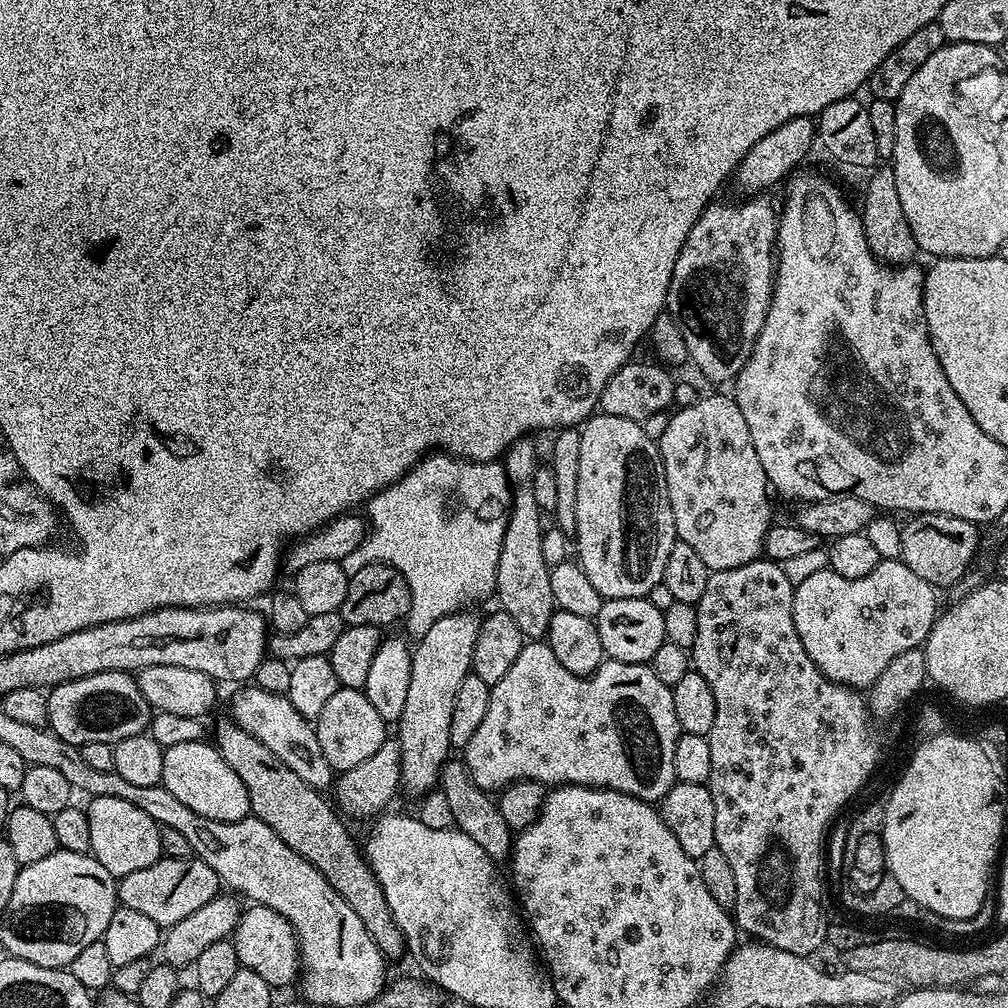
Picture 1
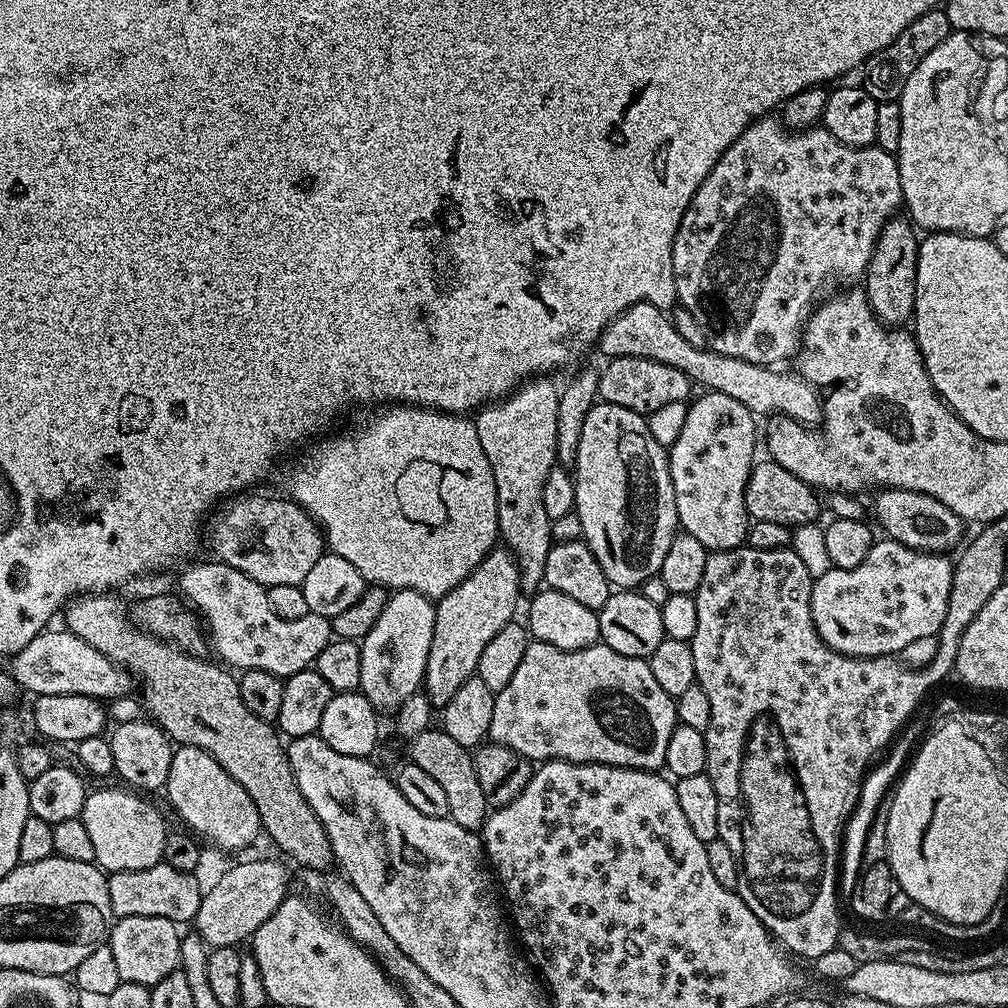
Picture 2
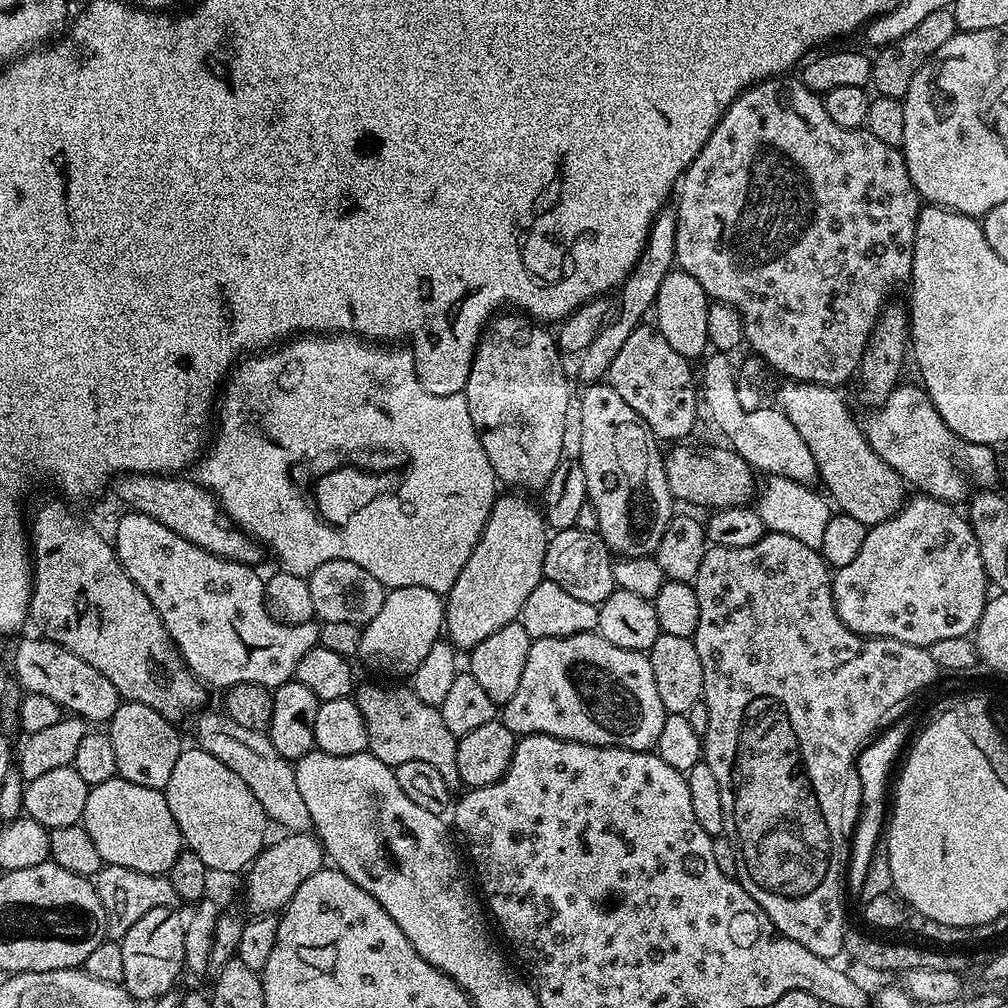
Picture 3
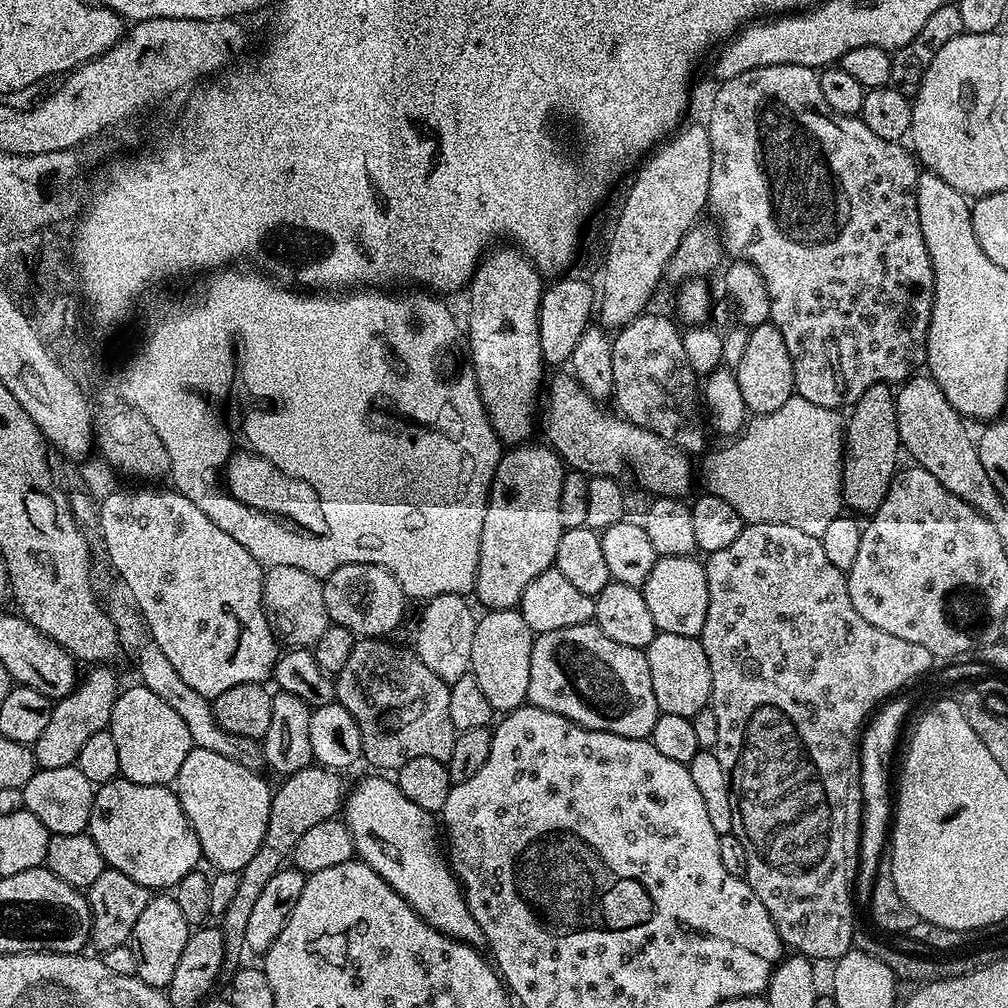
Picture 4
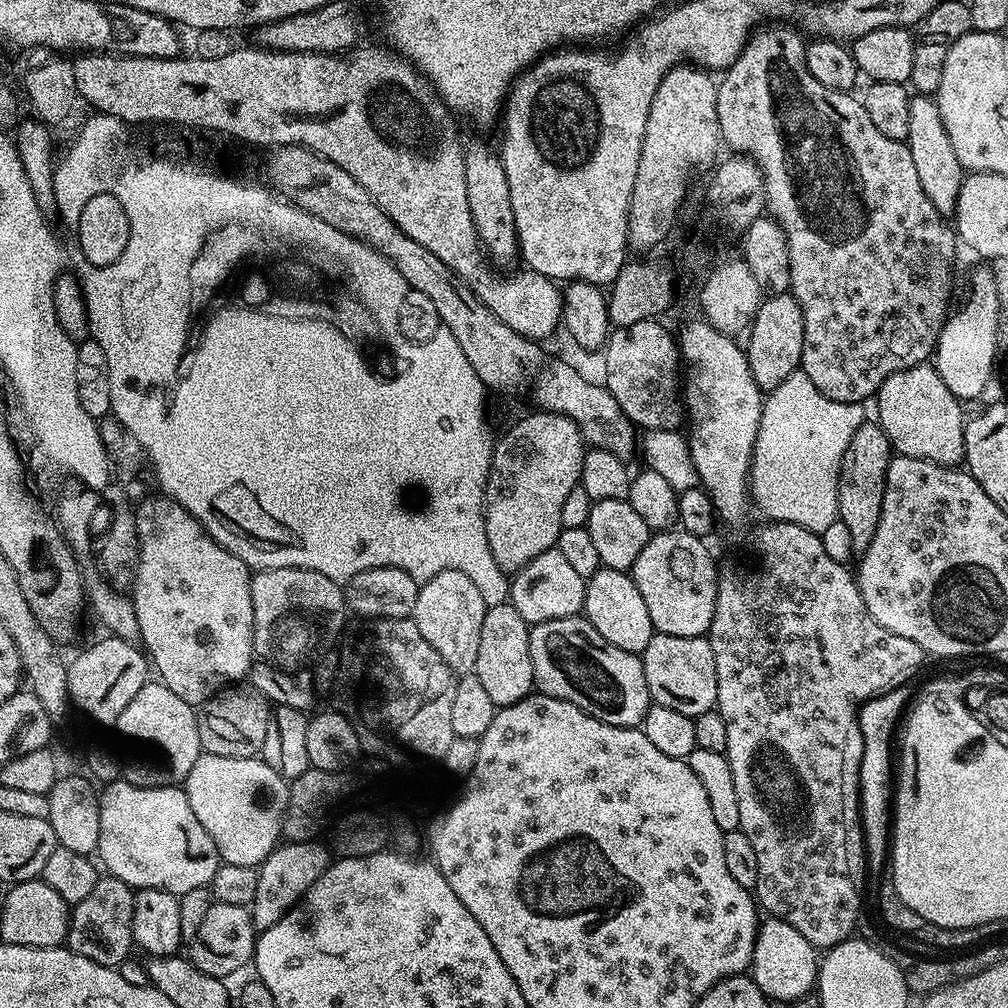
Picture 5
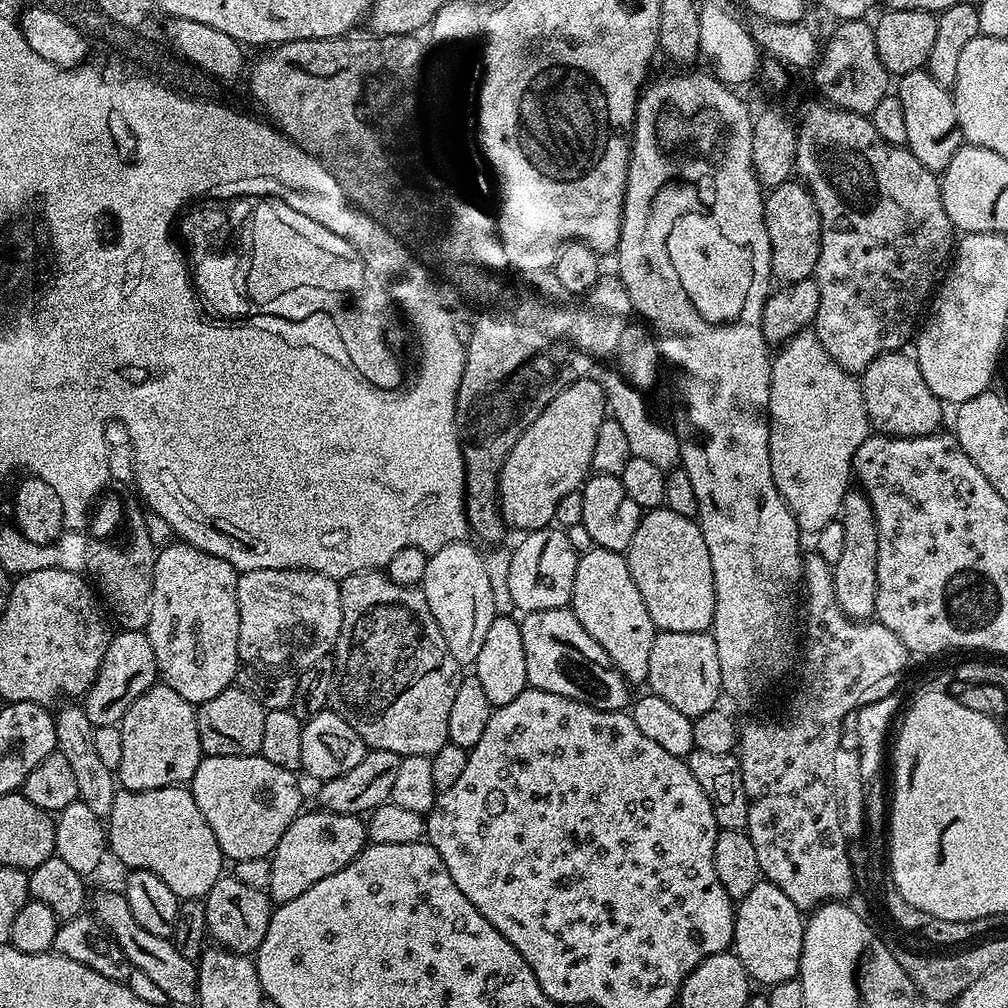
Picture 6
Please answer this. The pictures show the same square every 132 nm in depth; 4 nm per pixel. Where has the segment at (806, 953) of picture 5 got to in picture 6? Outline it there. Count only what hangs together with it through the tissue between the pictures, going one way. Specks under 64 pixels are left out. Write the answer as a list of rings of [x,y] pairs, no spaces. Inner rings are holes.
[[[766,879],[746,894],[735,905],[736,925],[732,943],[738,959],[749,977],[763,986],[771,986],[778,982],[795,980],[800,974],[800,959],[802,958],[802,942],[804,941],[805,913],[801,912],[778,886]]]

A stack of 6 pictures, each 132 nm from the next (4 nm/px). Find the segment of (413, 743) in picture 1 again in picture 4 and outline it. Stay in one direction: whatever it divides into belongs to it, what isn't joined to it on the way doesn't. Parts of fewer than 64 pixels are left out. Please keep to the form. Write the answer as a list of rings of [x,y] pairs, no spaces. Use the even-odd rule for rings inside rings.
[[[525,442],[509,447],[503,453],[494,470],[492,485],[488,491],[486,518],[482,522],[482,542],[476,571],[474,596],[485,605],[485,609],[516,608],[522,594],[538,574],[553,567],[558,554],[558,542],[565,528],[558,514],[558,501],[562,498],[562,482],[566,465],[560,455],[547,443]]]

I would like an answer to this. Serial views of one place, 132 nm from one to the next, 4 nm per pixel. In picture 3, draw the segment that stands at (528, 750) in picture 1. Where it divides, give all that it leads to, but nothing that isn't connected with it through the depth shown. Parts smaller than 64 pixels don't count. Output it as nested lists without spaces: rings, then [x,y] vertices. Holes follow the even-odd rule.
[[[599,631],[532,641],[518,694],[502,708],[504,725],[517,737],[541,732],[570,742],[639,752],[655,749],[665,715],[647,655],[614,646],[614,642],[606,642]],[[572,660],[592,660],[592,664],[600,664],[600,668],[596,668],[596,688],[588,688],[588,716],[584,716],[580,700],[572,696],[568,680],[564,680],[564,668],[568,668]]]

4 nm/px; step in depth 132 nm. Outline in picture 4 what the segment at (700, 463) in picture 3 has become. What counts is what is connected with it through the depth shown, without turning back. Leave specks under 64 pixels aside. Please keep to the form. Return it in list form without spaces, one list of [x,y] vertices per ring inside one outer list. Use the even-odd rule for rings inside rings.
[[[565,374],[551,380],[552,377],[547,381],[546,399],[542,404],[542,428],[548,431],[547,443],[569,469],[585,472],[590,478],[624,478],[629,472],[653,497],[687,497],[692,488],[692,476],[694,480],[694,464],[688,461],[691,460],[689,453],[615,411],[607,412],[605,405],[595,400],[575,376]]]

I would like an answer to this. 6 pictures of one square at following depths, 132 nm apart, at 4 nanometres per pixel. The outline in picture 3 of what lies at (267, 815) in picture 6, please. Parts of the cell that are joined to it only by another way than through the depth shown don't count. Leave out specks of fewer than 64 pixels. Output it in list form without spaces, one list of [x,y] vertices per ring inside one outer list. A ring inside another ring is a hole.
[[[199,746],[185,747],[180,753],[178,762],[174,762],[174,771],[170,774],[170,782],[163,788],[166,802],[170,806],[170,814],[174,814],[174,822],[178,822],[181,841],[187,851],[198,854],[206,867],[214,870],[243,873],[248,865],[266,846],[264,835],[270,828],[270,821],[262,806],[251,793],[251,788],[238,778],[230,766],[222,766],[214,754],[202,750]]]

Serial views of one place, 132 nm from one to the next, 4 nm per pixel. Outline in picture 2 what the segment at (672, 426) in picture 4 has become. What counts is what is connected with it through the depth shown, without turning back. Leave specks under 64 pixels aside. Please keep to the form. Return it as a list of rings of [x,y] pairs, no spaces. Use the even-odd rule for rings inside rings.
[[[614,356],[607,361],[605,368],[599,369],[599,399],[605,404],[626,406],[626,410],[634,410],[639,416],[647,417],[648,412],[660,412],[671,404],[680,404],[694,388],[691,380],[682,374],[682,370],[674,370],[674,366],[666,366],[663,362],[654,362],[650,358],[626,358]]]

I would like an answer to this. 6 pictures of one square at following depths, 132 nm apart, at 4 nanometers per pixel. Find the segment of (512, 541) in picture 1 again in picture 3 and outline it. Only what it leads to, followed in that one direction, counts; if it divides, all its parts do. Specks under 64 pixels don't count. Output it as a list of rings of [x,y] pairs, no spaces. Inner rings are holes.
[[[496,314],[488,321],[484,335],[480,337],[476,353],[470,366],[470,374],[466,378],[466,386],[463,395],[466,398],[466,406],[470,406],[470,418],[474,422],[474,430],[482,442],[482,450],[486,450],[486,458],[490,458],[490,466],[494,466],[494,474],[501,485],[509,484],[509,489],[523,490],[525,493],[543,493],[545,486],[550,482],[550,474],[560,465],[561,460],[565,459],[564,452],[564,431],[568,428],[568,399],[572,396],[572,388],[568,385],[568,376],[564,373],[564,364],[560,346],[555,335],[547,332],[543,323],[537,322],[531,316],[523,314]]]

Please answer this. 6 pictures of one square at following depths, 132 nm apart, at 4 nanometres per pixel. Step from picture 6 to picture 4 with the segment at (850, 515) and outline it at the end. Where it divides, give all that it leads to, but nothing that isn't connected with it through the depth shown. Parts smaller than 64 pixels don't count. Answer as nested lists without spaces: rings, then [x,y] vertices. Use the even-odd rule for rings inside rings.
[[[887,383],[870,386],[852,405],[852,413],[846,416],[844,437],[844,459],[840,490],[842,504],[849,513],[867,518],[873,516],[882,506],[888,487],[901,463],[902,445],[898,434],[898,414],[896,413],[896,392]]]

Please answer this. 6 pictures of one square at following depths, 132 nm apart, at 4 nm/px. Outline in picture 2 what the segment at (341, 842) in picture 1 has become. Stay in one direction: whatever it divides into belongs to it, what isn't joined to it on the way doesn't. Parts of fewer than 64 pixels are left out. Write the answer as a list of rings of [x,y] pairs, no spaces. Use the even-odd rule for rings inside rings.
[[[116,594],[77,596],[68,601],[63,616],[68,623],[65,624],[67,631],[82,638],[82,642],[90,642],[94,650],[104,654],[113,664],[126,666],[138,677],[147,715],[169,740],[210,754],[210,758],[214,758],[214,762],[250,794],[254,806],[258,806],[263,835],[268,835],[293,865],[313,868],[319,874],[327,873],[333,867],[330,838],[318,814],[310,810],[310,802],[306,802],[298,790],[277,729],[269,721],[250,714],[238,694],[238,679],[227,667],[219,663],[207,664],[199,655],[141,632],[126,619],[126,608],[120,605]]]

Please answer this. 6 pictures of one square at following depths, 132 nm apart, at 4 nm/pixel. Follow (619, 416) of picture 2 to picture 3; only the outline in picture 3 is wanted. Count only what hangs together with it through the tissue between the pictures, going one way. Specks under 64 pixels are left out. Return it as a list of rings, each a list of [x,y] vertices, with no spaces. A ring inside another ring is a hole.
[[[607,382],[589,384],[580,396],[580,453],[578,459],[583,472],[586,473],[586,490],[588,503],[594,506],[598,514],[598,531],[600,537],[608,543],[617,557],[652,556],[666,534],[666,526],[674,515],[674,501],[670,486],[666,482],[664,469],[665,453],[656,439],[656,435],[626,406],[626,402]]]

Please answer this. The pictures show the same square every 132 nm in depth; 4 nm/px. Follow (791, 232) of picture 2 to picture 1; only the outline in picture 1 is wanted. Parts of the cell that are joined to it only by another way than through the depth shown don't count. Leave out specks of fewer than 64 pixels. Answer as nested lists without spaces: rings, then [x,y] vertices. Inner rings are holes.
[[[761,194],[744,198],[741,204],[709,204],[698,222],[694,222],[674,262],[666,312],[674,318],[674,322],[678,322],[678,330],[682,330],[691,367],[696,367],[712,384],[735,381],[742,366],[746,366],[758,334],[766,322],[766,314],[772,301],[772,286],[776,282],[780,231],[777,205],[775,208],[768,198]]]

